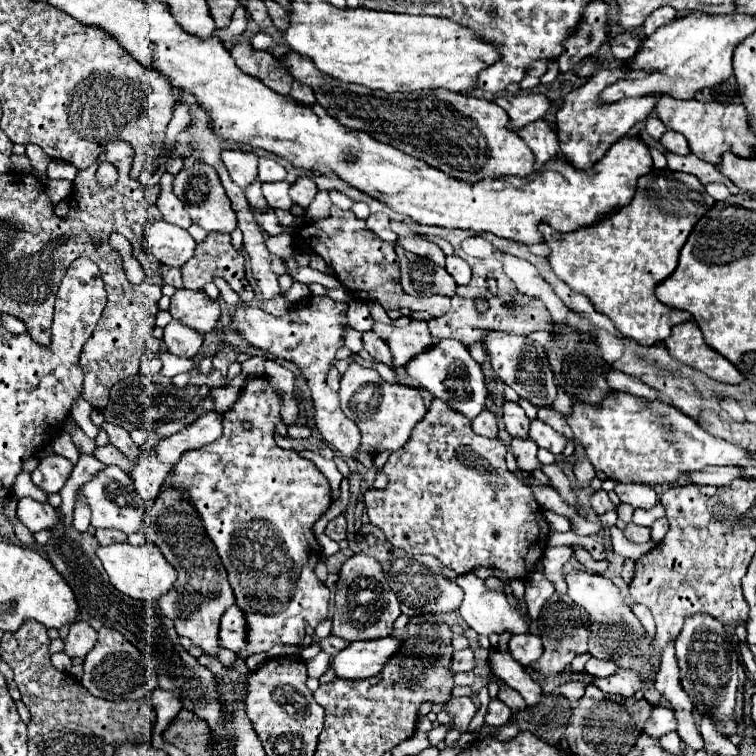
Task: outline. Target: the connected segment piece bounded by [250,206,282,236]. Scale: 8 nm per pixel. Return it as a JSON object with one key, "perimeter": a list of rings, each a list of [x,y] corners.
{"perimeter":[[[250,206],[250,212],[254,214],[254,220],[258,222],[260,228],[264,228],[270,236],[278,236],[282,232],[282,228],[278,226],[278,220],[276,220],[276,214],[272,208],[268,208],[266,212],[258,212],[256,208]]]}

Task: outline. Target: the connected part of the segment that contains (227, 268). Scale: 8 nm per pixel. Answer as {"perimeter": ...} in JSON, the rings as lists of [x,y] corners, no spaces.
{"perimeter":[[[210,232],[208,238],[198,244],[196,248],[196,254],[192,260],[186,262],[186,268],[182,268],[182,280],[184,280],[184,286],[188,290],[202,290],[208,282],[212,282],[216,276],[224,278],[234,292],[240,294],[242,302],[250,304],[254,300],[254,292],[252,292],[252,286],[248,284],[246,280],[246,274],[244,274],[244,256],[232,248],[230,244],[230,234],[220,234],[220,232]]]}

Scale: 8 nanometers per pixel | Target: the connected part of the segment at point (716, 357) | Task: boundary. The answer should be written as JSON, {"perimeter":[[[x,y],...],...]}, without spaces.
{"perimeter":[[[694,320],[678,324],[672,328],[670,338],[664,342],[670,356],[680,360],[686,366],[692,366],[706,376],[724,382],[724,384],[740,384],[742,374],[722,358],[716,350],[712,350],[704,340],[698,324]]]}

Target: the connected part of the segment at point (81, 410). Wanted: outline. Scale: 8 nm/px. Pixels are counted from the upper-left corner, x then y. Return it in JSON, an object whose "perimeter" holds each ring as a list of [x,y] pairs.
{"perimeter":[[[80,396],[80,400],[76,400],[74,402],[74,406],[72,406],[72,418],[78,422],[78,426],[90,436],[90,438],[96,438],[96,434],[98,434],[98,428],[90,422],[90,412],[92,412],[92,406]]]}

